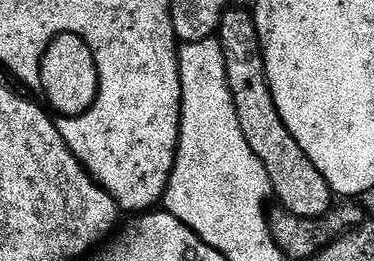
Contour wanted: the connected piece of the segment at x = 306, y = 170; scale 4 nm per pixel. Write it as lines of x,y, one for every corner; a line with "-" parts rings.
232,17
226,18
219,30
221,46
229,56
229,83
232,85
237,101
237,111
240,113
241,124
245,136
253,152
260,155
262,160
271,162
271,179
275,191
281,194
283,202
294,207
296,214
304,219
319,219
330,214
334,206
334,192
331,190
326,176
313,168
313,163
301,152
299,144
293,140
294,132
287,126
278,107
274,102
273,91
276,84
267,78
267,67
264,62
257,60
257,54
262,54
263,39
257,36
257,27
253,23
236,23

